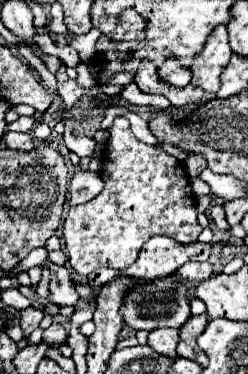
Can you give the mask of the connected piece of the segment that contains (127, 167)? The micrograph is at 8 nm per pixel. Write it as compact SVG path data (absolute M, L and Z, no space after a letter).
M115 118L107 144L109 144L107 162L103 162L101 168L101 176L105 180L103 192L87 204L70 208L63 224L65 254L69 258L71 268L81 276L89 276L95 268L101 266L115 268L115 270L123 270L131 266L137 260L143 242L147 242L151 236L161 234L181 244L189 244L189 242L197 242L197 236L203 230L197 222L195 196L189 188L185 168L177 158L169 156L161 148L141 144L137 138L133 138L127 118Z

